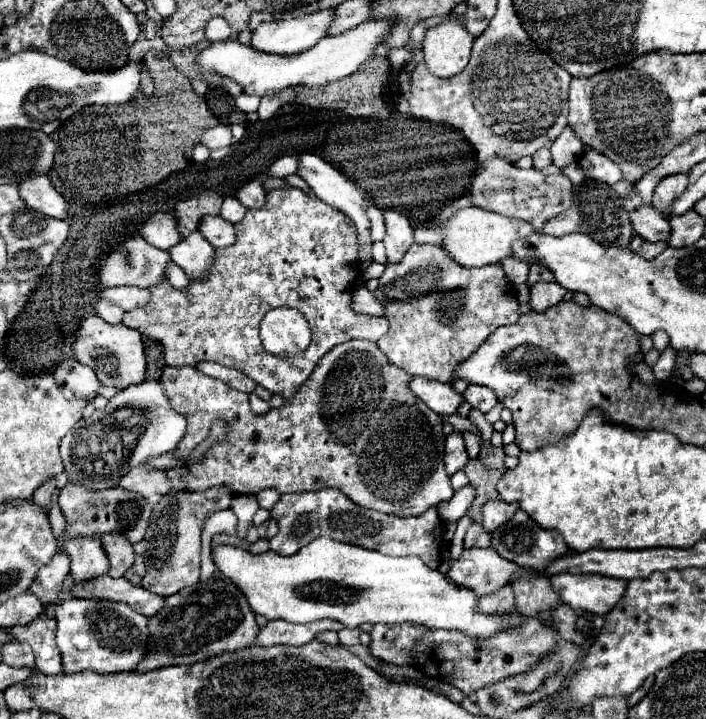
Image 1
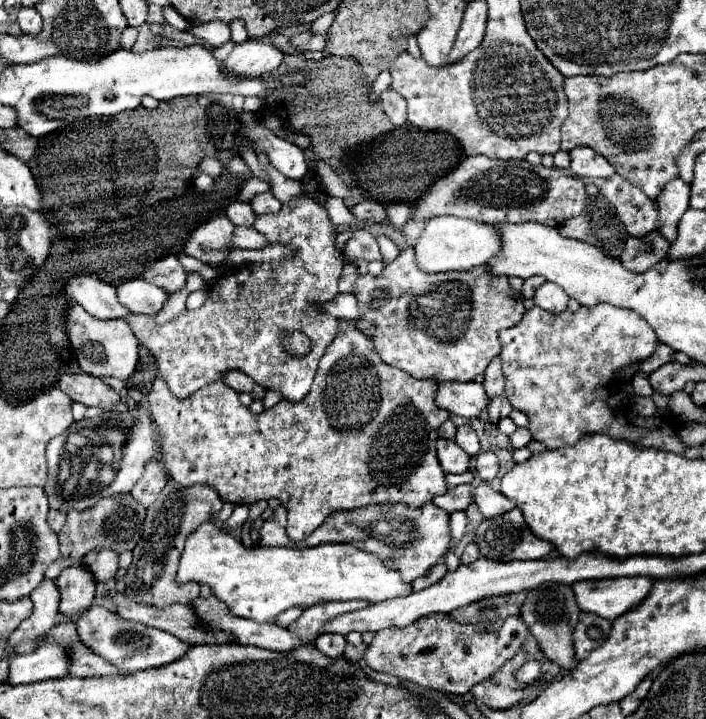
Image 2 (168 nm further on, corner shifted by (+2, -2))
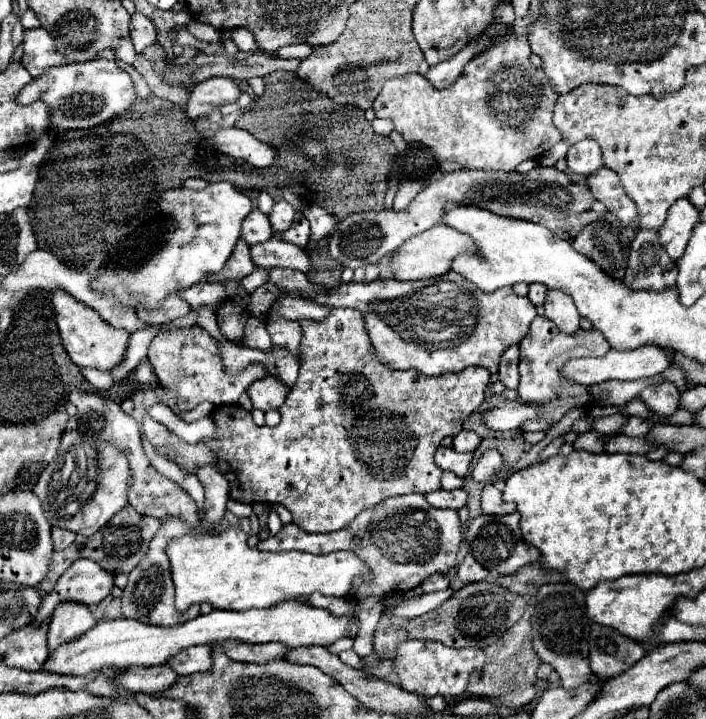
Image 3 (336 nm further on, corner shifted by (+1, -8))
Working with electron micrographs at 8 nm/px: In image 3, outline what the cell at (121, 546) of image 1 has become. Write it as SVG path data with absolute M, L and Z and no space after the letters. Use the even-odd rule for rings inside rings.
M76 560L56 582L54 590L44 596L44 602L34 616L34 622L40 622L52 614L58 602L62 600L72 600L72 602L82 602L82 604L98 604L104 600L114 586L114 576L94 564L94 560Z

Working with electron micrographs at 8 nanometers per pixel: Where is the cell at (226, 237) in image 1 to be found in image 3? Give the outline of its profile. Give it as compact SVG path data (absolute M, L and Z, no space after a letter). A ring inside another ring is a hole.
M270 238L262 244L250 246L250 254L256 266L264 266L264 268L280 266L280 268L310 272L310 258L304 254L304 250L278 238Z

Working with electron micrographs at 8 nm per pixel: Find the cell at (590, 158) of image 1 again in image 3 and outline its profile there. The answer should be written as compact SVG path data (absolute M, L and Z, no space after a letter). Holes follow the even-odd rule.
M584 138L584 140L580 140L578 144L574 144L574 146L568 150L566 162L568 162L570 172L580 174L580 176L584 176L584 178L604 168L604 160L602 160L600 146L598 146L592 138Z

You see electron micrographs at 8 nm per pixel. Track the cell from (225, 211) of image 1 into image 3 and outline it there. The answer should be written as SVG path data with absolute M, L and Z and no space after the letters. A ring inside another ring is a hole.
M254 208L250 216L246 216L246 220L242 222L242 238L252 246L268 240L270 236L272 236L272 228L268 222L268 216L262 214L258 208Z

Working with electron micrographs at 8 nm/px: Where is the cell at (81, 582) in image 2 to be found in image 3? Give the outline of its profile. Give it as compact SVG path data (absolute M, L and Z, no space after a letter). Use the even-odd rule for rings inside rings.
M70 602L58 604L58 608L52 614L52 624L48 634L50 650L82 636L94 624L96 624L96 618L92 616L90 608L86 608L84 604L70 604Z

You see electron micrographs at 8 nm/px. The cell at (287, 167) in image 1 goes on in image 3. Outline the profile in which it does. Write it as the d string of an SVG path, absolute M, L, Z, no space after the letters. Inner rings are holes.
M214 182L214 184L208 184L204 190L170 189L158 200L158 206L160 206L160 212L170 216L168 234L162 238L162 248L140 268L104 268L94 280L94 290L112 292L122 306L134 308L142 304L148 308L154 308L162 302L164 296L178 292L182 288L188 288L192 284L204 282L208 274L218 272L226 264L228 256L232 254L234 244L240 238L242 218L254 208L252 200L244 196L238 188L234 188L230 182Z

